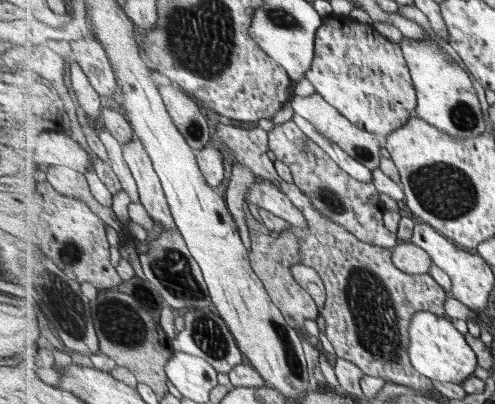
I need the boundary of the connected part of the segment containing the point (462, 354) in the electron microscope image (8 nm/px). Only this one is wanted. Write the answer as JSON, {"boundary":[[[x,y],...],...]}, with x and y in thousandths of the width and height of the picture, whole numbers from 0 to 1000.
{"boundary":[[[844,770],[828,804],[830,844],[824,871],[830,899],[846,923],[867,938],[903,943],[903,948],[935,948],[960,923],[966,879],[947,854],[941,829],[927,824],[907,785],[887,785],[867,770]]]}

